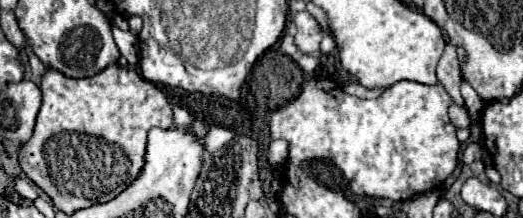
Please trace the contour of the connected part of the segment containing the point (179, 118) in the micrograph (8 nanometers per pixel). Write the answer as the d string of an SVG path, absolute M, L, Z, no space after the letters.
M175 105L173 107L173 113L175 113L175 125L183 131L191 131L191 123L193 123L193 117L187 113L187 109Z

